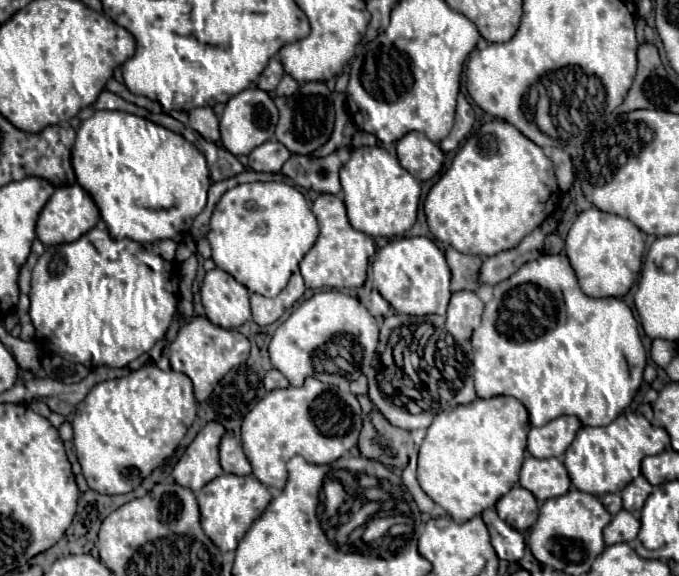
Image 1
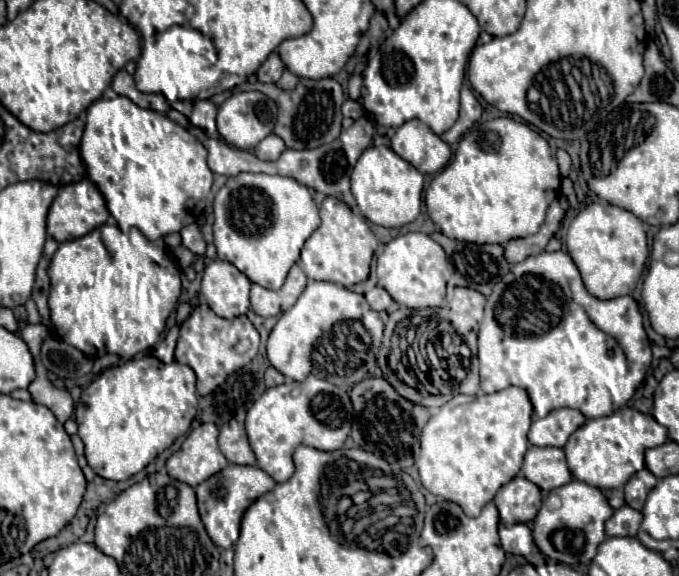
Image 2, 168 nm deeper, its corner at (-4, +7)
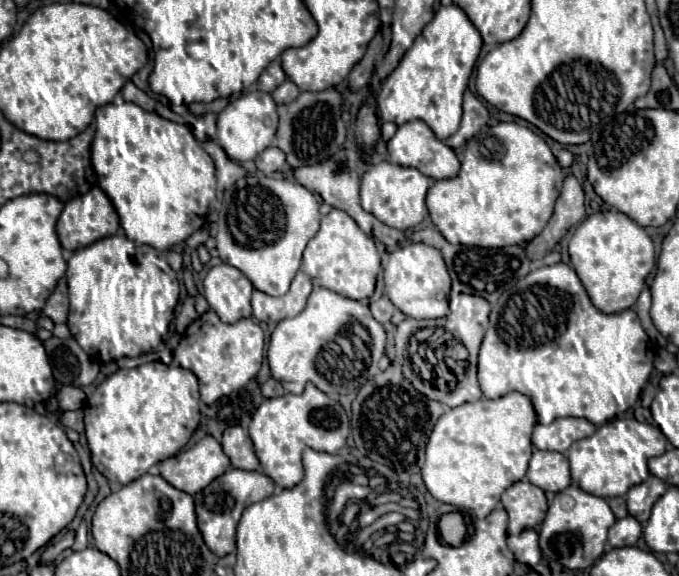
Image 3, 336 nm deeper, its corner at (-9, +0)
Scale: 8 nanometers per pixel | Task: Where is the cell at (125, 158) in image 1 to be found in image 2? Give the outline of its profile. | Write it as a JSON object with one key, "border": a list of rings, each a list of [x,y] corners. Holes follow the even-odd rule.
{"border":[[[118,96],[114,100],[100,98],[88,108],[80,156],[88,168],[88,178],[100,188],[110,214],[118,222],[118,228],[122,232],[138,228],[148,240],[180,232],[192,216],[202,212],[202,202],[212,188],[212,170],[206,162],[206,148],[168,116],[144,110],[126,96]]]}

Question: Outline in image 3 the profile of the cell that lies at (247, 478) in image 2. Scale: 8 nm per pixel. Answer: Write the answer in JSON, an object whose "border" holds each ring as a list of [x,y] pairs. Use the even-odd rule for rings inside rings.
{"border":[[[229,469],[211,485],[207,485],[203,491],[195,495],[195,513],[197,513],[197,525],[203,535],[205,545],[217,555],[225,557],[227,553],[235,551],[235,527],[239,523],[239,517],[245,507],[269,497],[275,491],[275,483],[259,471],[243,471],[243,469]]]}

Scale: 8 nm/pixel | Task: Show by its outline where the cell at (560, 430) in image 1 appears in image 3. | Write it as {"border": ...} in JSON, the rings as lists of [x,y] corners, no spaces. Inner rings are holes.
{"border":[[[565,417],[565,419],[555,419],[549,425],[535,425],[533,431],[533,445],[543,451],[559,451],[565,453],[573,441],[579,441],[583,437],[591,437],[597,427],[591,425],[587,419],[577,419],[577,417]]]}

